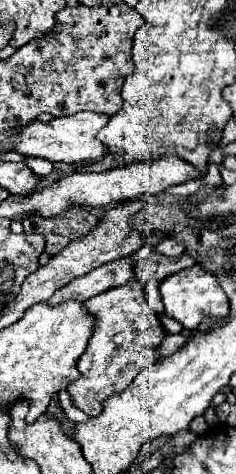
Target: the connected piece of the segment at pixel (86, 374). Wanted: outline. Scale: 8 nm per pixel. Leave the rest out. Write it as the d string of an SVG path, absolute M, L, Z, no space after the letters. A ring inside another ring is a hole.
M129 281L121 287L103 291L87 299L85 307L97 317L97 327L77 363L81 379L73 381L67 387L67 393L71 395L75 407L85 411L89 417L97 417L107 397L127 389L142 367L145 369L157 361L155 349L163 341L165 331L159 323L159 313L149 307L143 285L139 285L139 281Z

